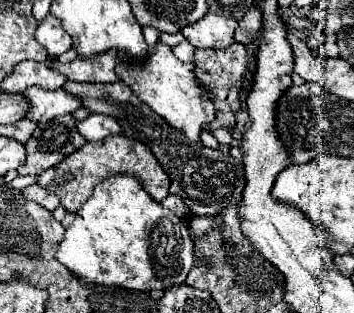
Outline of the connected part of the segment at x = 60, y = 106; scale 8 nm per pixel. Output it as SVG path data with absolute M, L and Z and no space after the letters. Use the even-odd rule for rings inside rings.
M39 86L27 88L25 96L31 100L31 112L27 118L35 122L47 122L61 114L71 114L77 108L81 108L79 96L73 96L71 92L59 88L59 90L45 90Z

